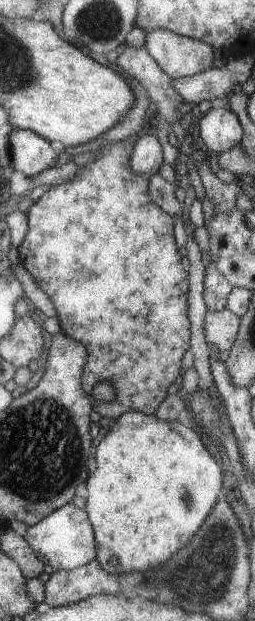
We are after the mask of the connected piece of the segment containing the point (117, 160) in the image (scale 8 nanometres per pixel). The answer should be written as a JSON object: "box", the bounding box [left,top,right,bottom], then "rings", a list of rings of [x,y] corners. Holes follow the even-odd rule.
{"box":[17,135,189,419],"rings":[[[130,135],[128,139],[116,141],[112,145],[106,145],[102,149],[98,149],[98,159],[94,159],[92,163],[80,167],[80,173],[67,183],[56,185],[53,188],[43,193],[43,196],[37,203],[28,211],[29,233],[26,239],[17,252],[21,259],[23,267],[31,274],[31,277],[36,277],[38,285],[50,295],[50,299],[54,301],[56,309],[58,309],[59,323],[62,323],[61,329],[66,335],[86,343],[88,351],[90,351],[90,359],[88,359],[82,383],[86,390],[86,395],[90,396],[94,406],[94,411],[101,416],[111,419],[118,419],[124,415],[126,411],[142,411],[148,415],[155,415],[158,408],[165,401],[168,394],[168,387],[176,384],[178,380],[178,371],[180,371],[180,357],[182,353],[188,349],[188,315],[189,315],[189,301],[186,295],[186,273],[184,267],[180,265],[180,255],[178,255],[178,243],[174,237],[174,216],[169,215],[150,199],[150,175],[144,173],[136,173],[132,167],[132,157],[134,155],[135,147],[137,145],[138,136]],[[107,381],[112,381],[118,389],[118,395],[114,401],[102,401],[100,399],[100,383],[110,385]]]}

